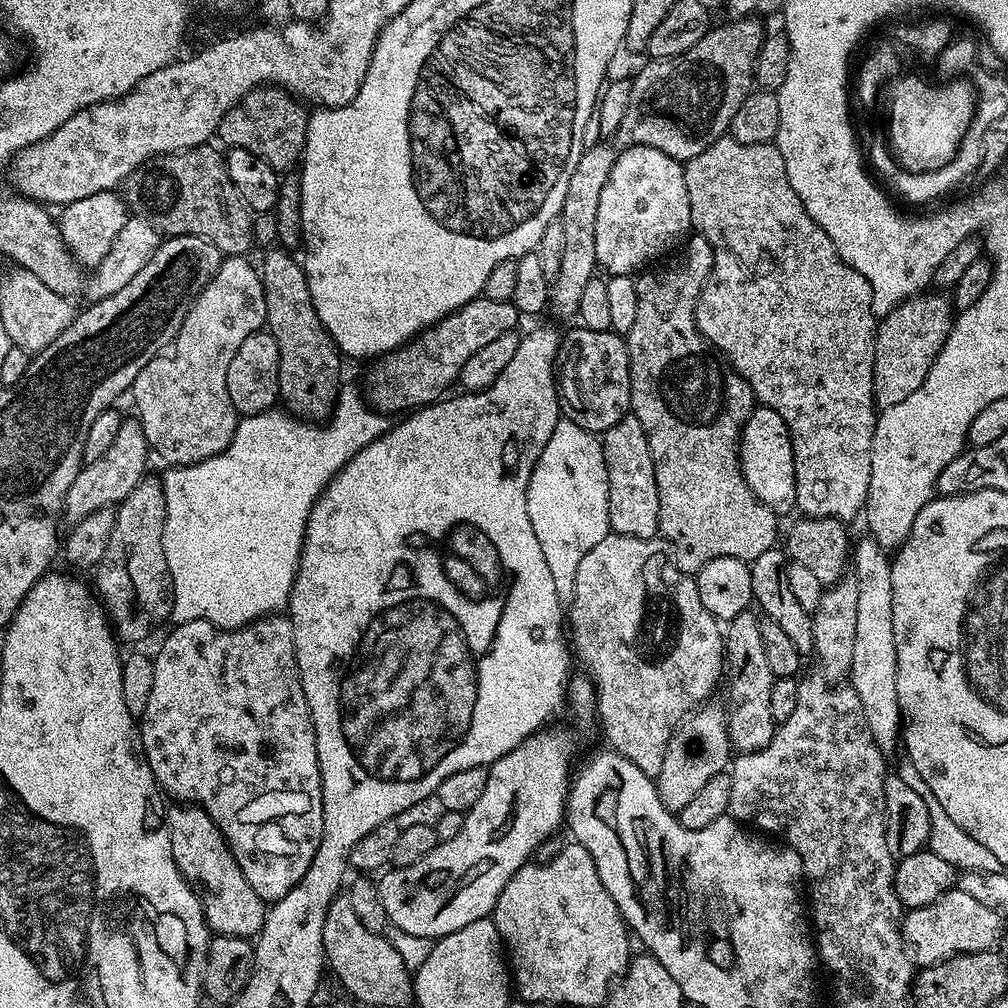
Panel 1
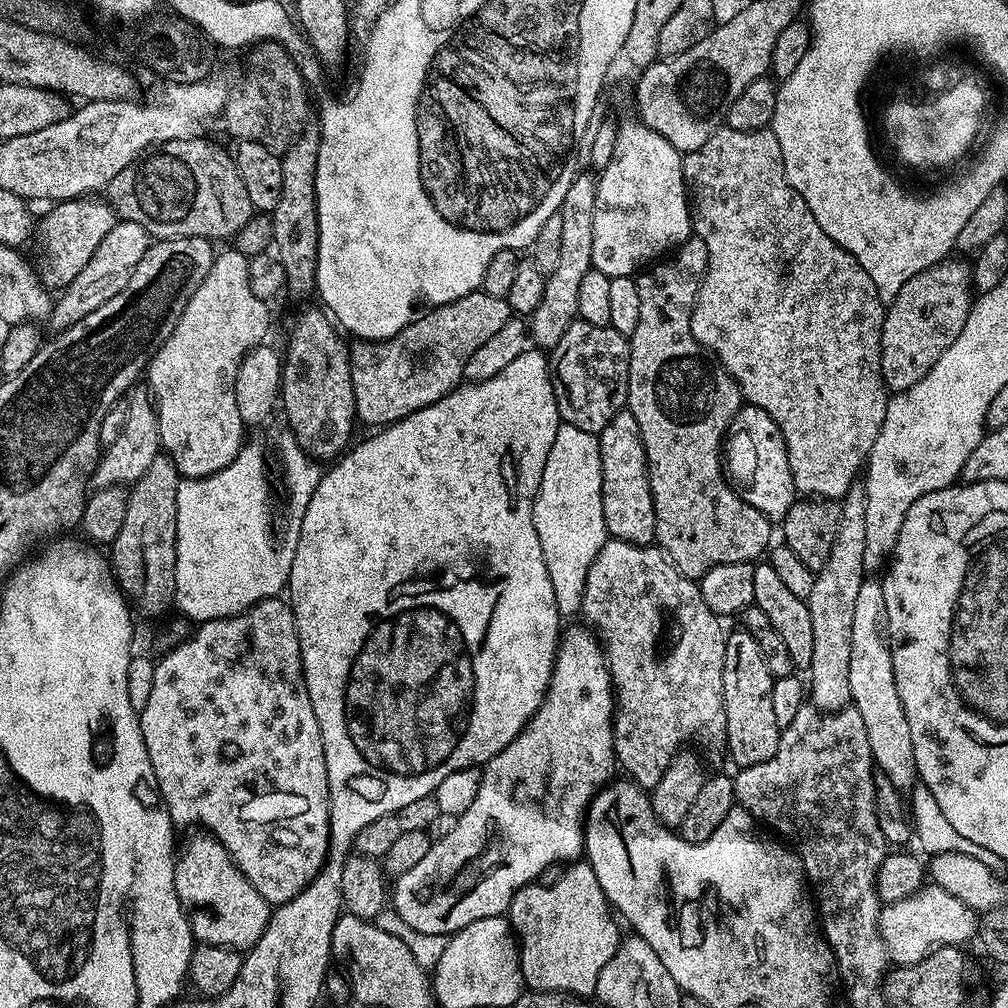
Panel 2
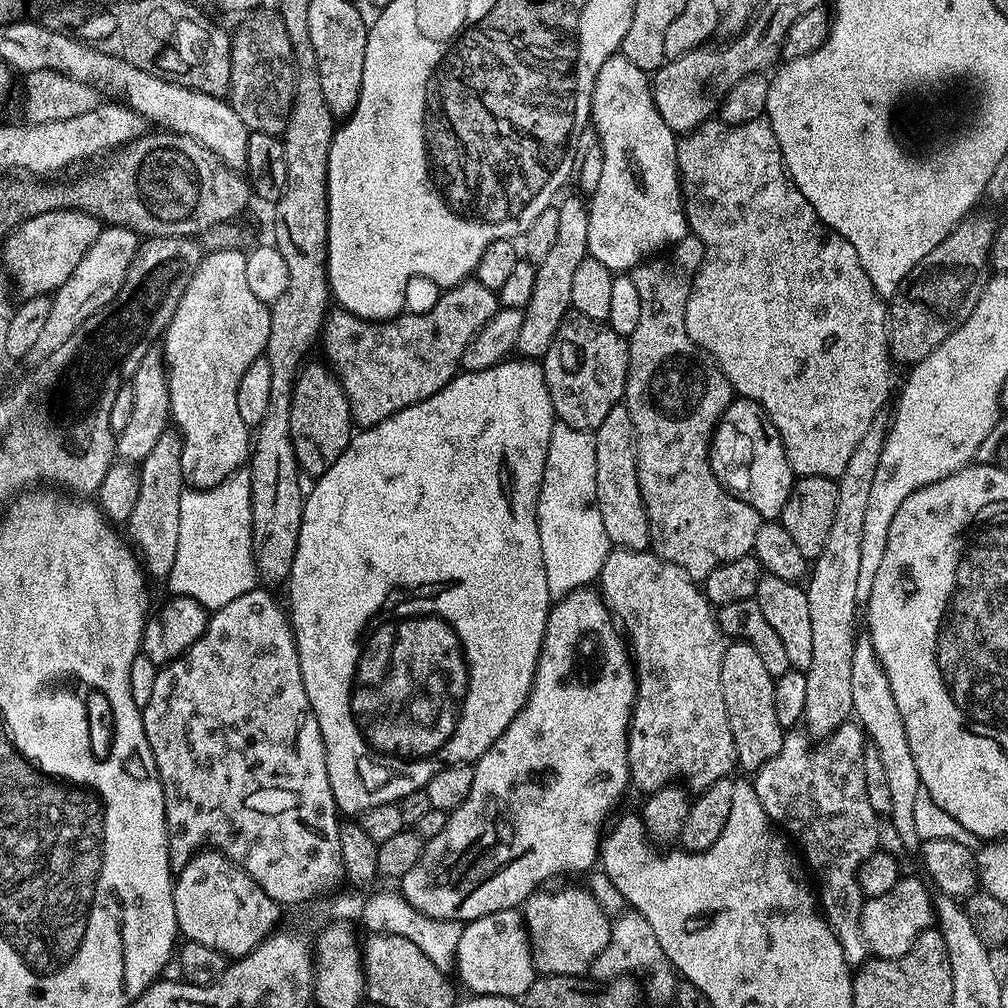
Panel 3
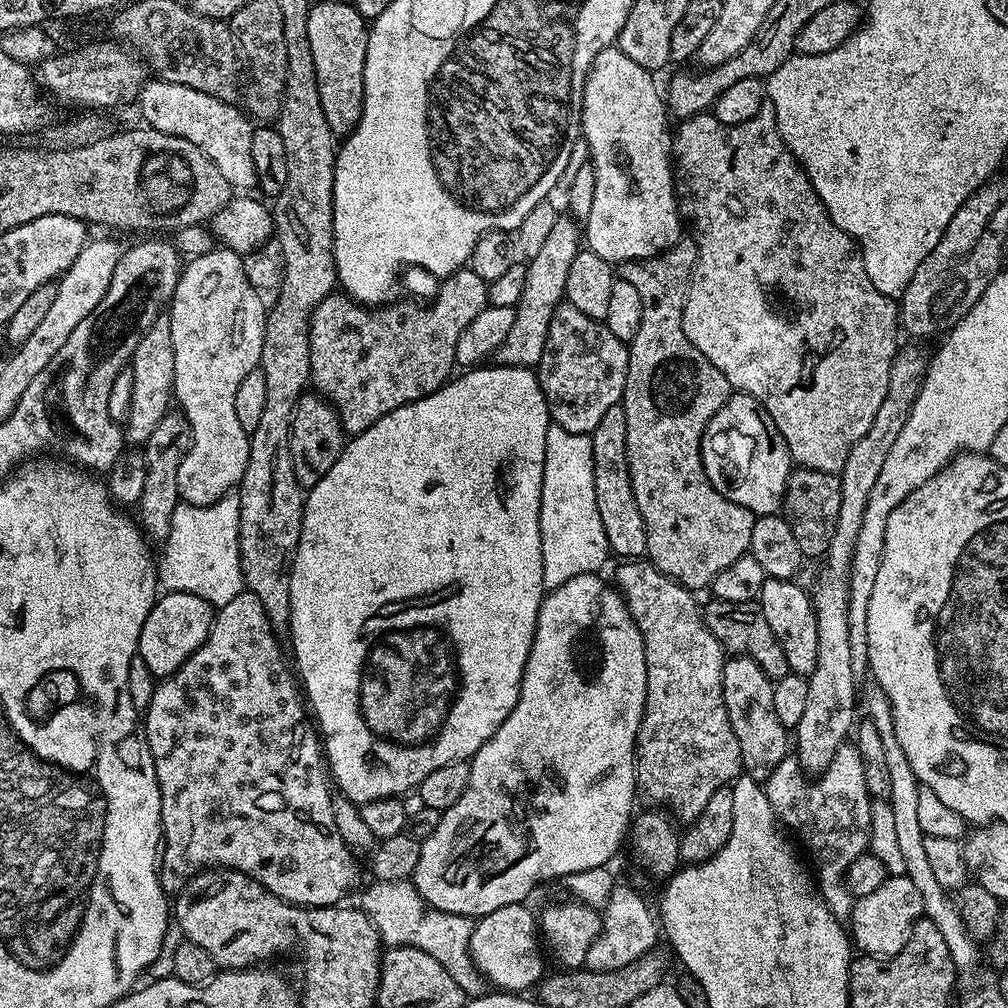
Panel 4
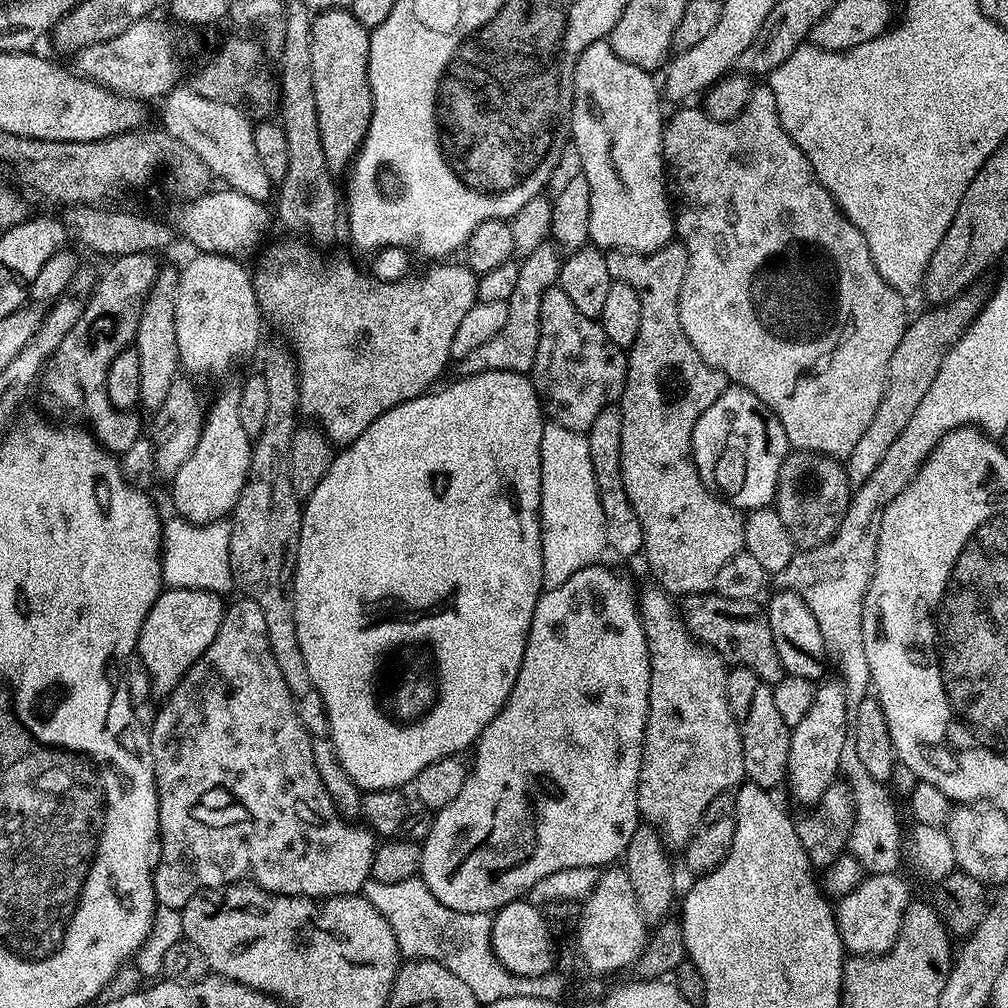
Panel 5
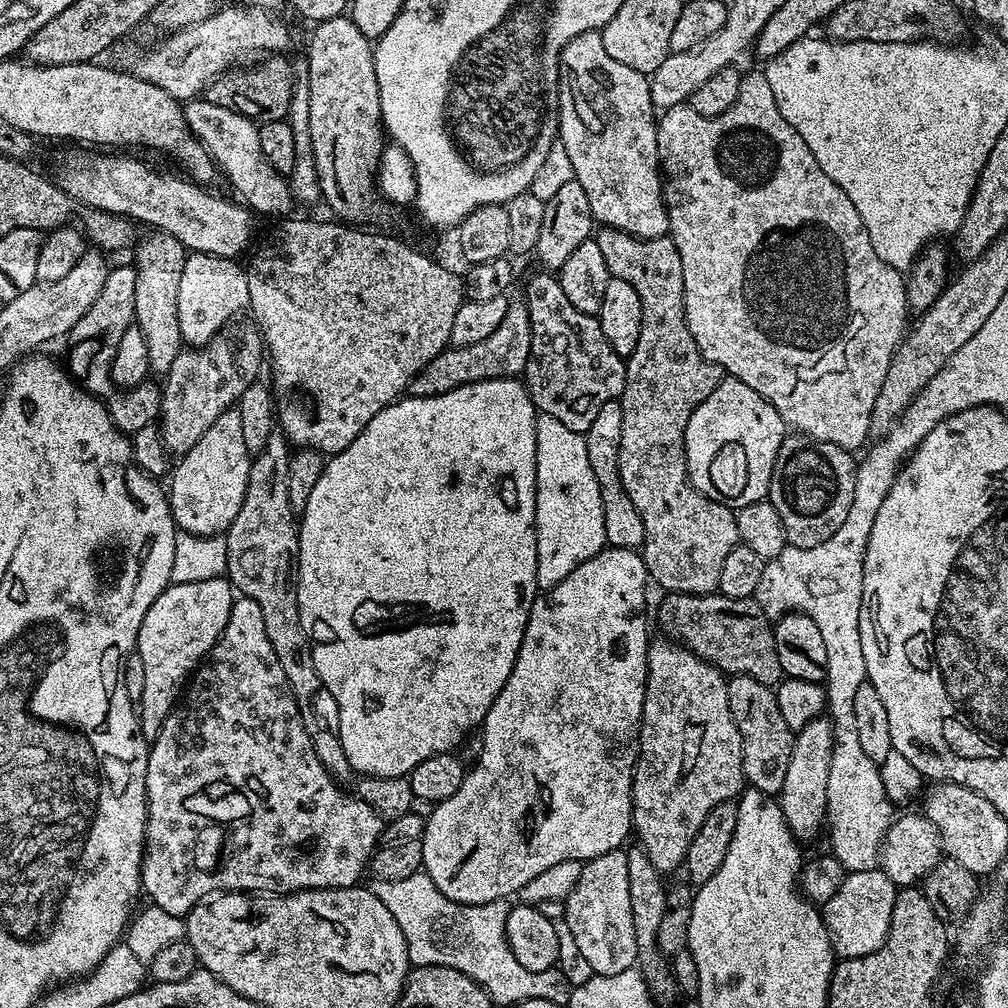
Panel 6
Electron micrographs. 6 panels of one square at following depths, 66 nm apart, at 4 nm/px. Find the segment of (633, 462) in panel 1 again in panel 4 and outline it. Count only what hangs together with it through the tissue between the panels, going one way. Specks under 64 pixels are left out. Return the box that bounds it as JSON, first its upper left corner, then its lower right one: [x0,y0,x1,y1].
[590,403,646,558]

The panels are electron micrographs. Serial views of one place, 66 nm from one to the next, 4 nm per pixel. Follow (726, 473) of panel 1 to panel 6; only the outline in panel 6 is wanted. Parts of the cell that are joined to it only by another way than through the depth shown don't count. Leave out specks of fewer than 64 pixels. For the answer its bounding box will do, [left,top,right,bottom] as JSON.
[594,227,740,596]

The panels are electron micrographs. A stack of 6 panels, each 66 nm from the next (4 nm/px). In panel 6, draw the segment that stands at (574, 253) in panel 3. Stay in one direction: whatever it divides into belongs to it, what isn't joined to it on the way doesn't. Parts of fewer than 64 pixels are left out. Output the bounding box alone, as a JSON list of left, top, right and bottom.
[410,299,532,396]

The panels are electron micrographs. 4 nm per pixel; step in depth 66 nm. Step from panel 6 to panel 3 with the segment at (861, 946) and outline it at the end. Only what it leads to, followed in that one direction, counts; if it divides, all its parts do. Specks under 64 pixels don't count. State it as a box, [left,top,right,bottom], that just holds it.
[860,875,934,960]

